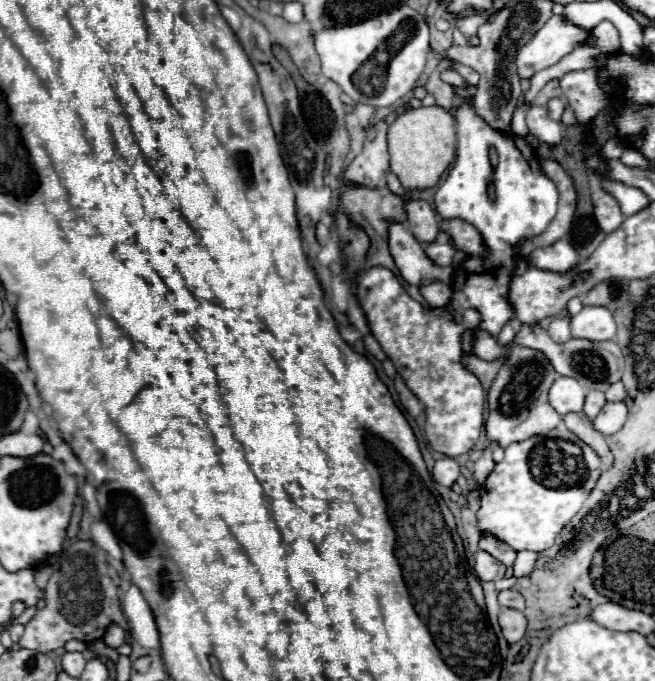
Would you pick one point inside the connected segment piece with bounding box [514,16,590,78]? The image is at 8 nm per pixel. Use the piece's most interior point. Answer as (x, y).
(557, 37)

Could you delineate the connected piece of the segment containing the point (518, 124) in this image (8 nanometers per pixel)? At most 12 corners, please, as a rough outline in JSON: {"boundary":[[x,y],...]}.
{"boundary":[[518,106],[512,120],[516,136],[526,136],[528,128],[524,122],[528,106]]}

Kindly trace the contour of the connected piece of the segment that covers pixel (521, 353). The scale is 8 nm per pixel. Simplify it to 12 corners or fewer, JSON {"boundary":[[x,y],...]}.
{"boundary":[[516,342],[488,390],[502,448],[558,426],[550,360]]}

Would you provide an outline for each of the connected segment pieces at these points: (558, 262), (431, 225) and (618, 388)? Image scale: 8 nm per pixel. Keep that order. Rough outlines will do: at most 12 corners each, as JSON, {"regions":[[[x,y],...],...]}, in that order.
{"regions":[[[566,240],[538,248],[530,258],[540,270],[566,274],[580,262]],[[424,200],[406,204],[406,228],[420,244],[436,242],[440,222]],[[622,382],[612,384],[606,392],[608,402],[624,400],[626,388]]]}

